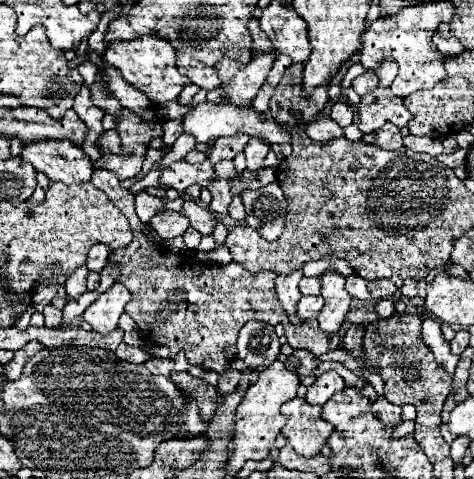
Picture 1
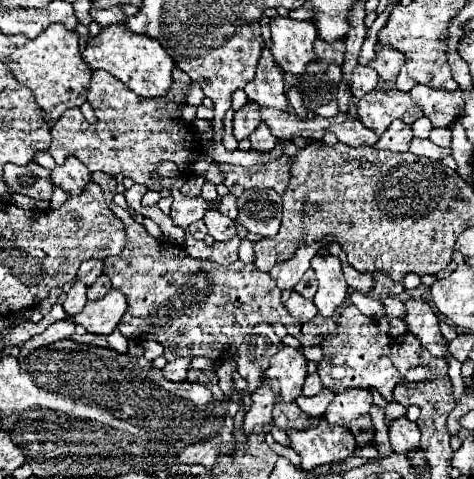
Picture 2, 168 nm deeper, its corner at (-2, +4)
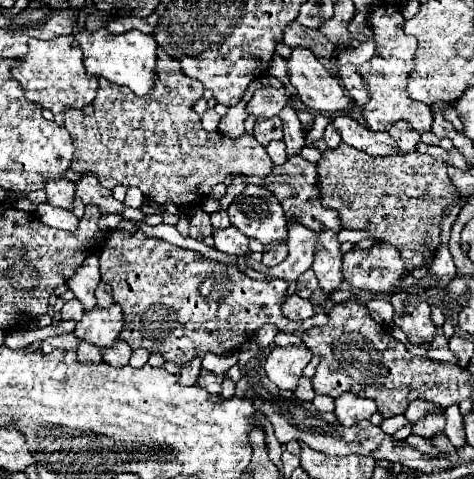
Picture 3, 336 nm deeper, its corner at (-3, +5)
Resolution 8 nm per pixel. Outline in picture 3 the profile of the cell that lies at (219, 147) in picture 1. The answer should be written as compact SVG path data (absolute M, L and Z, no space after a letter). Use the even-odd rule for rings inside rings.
M261 87L253 93L253 99L247 103L247 111L255 117L273 117L287 105L289 99L289 93L283 89Z

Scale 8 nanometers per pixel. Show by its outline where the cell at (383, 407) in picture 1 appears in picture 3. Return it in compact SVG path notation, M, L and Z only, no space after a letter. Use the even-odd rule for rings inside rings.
M409 435L409 437L407 437L407 443L409 443L413 449L421 451L423 455L427 455L427 457L439 457L439 451L437 451L437 449L435 449L427 439L423 439L423 437Z

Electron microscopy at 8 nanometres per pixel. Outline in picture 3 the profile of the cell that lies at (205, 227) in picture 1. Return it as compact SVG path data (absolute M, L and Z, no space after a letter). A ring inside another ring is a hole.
M235 227L219 229L213 233L215 249L229 253L229 255L247 255L249 253L249 239Z

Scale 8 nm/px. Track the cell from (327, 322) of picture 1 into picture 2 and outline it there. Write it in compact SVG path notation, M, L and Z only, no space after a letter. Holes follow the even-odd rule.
M314 256L312 270L318 278L318 292L314 304L324 318L332 318L334 312L346 302L348 286L342 274L342 264L338 256Z

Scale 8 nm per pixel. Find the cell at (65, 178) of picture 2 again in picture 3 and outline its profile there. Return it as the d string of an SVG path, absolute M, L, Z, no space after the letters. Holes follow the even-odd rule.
M81 175L81 181L77 183L77 197L85 205L97 205L103 215L107 215L107 213L121 213L123 207L125 207L123 203L113 199L111 191L105 189L95 179L95 175Z

